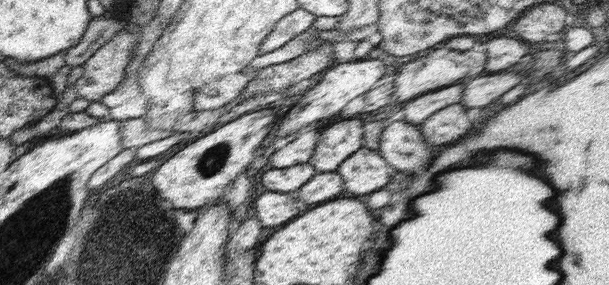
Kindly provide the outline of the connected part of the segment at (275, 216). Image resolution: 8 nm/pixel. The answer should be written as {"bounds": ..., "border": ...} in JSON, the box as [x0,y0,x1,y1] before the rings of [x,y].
{"bounds":[256,190,300,228],"border":[[[264,190],[256,197],[256,212],[258,220],[266,228],[284,226],[292,218],[300,214],[298,192],[274,192]]]}

